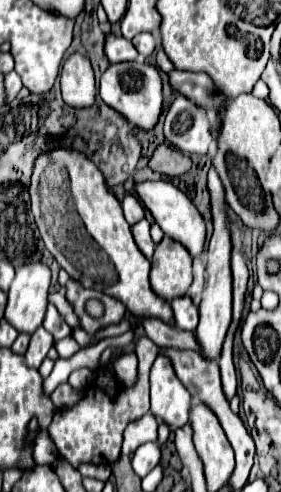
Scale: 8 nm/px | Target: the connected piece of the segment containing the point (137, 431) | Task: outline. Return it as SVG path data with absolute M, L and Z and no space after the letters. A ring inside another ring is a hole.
M144 414L142 418L130 422L124 430L124 442L122 442L122 454L128 456L132 454L140 444L146 444L146 442L156 442L158 434L158 420L154 414Z

